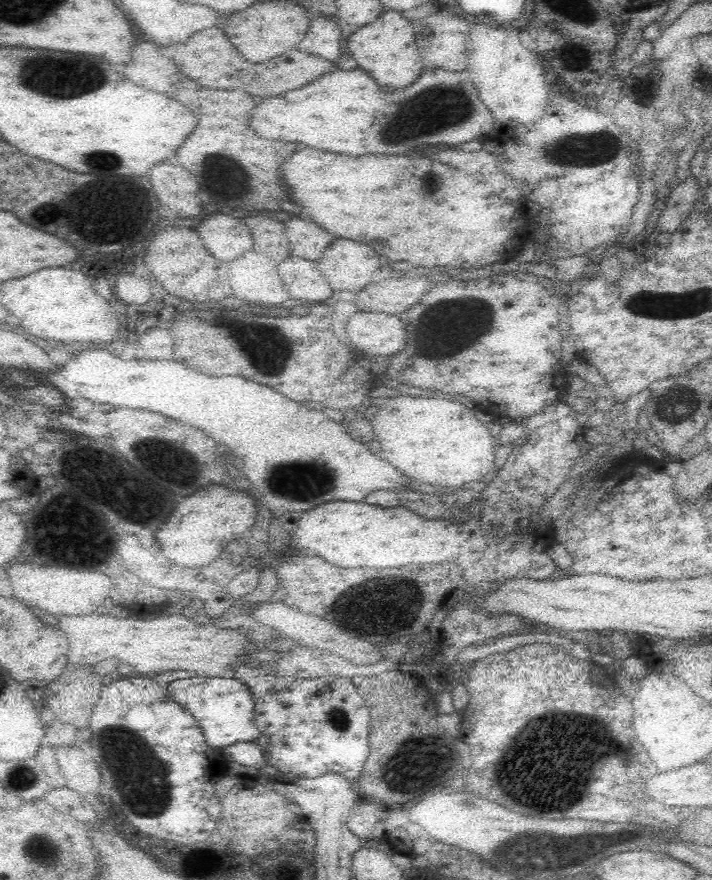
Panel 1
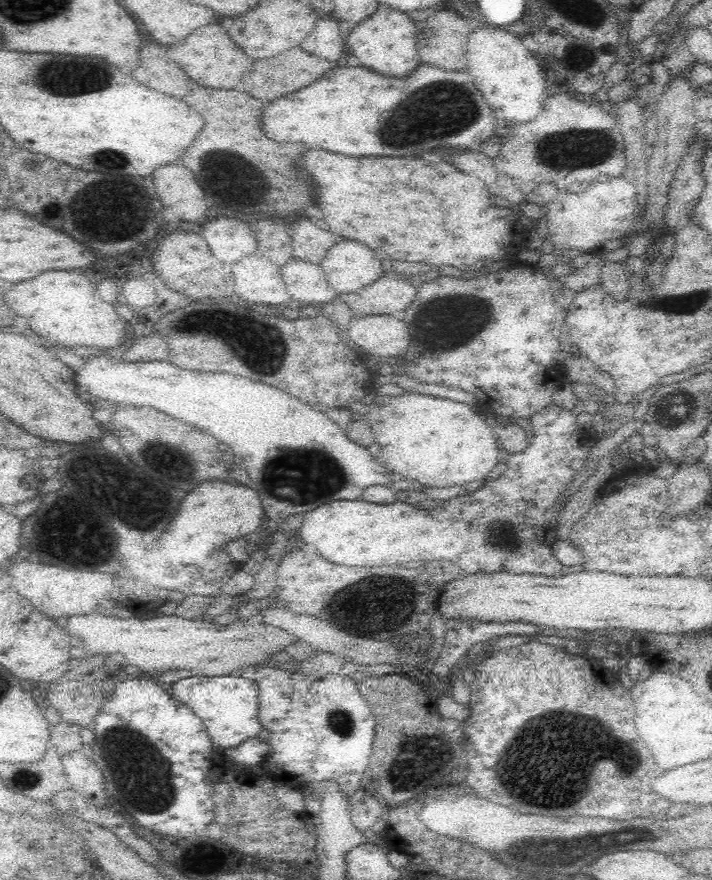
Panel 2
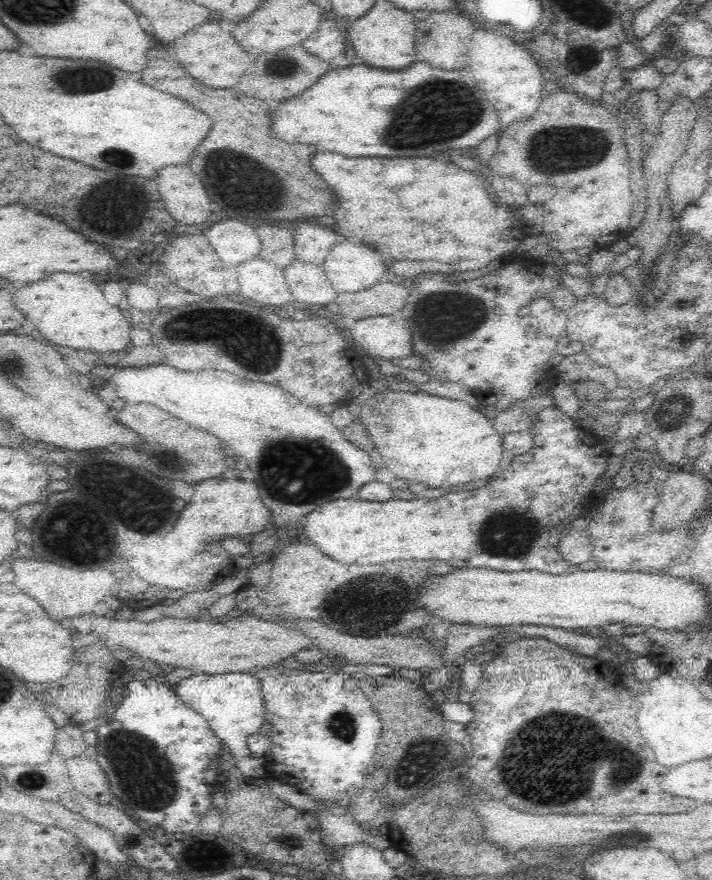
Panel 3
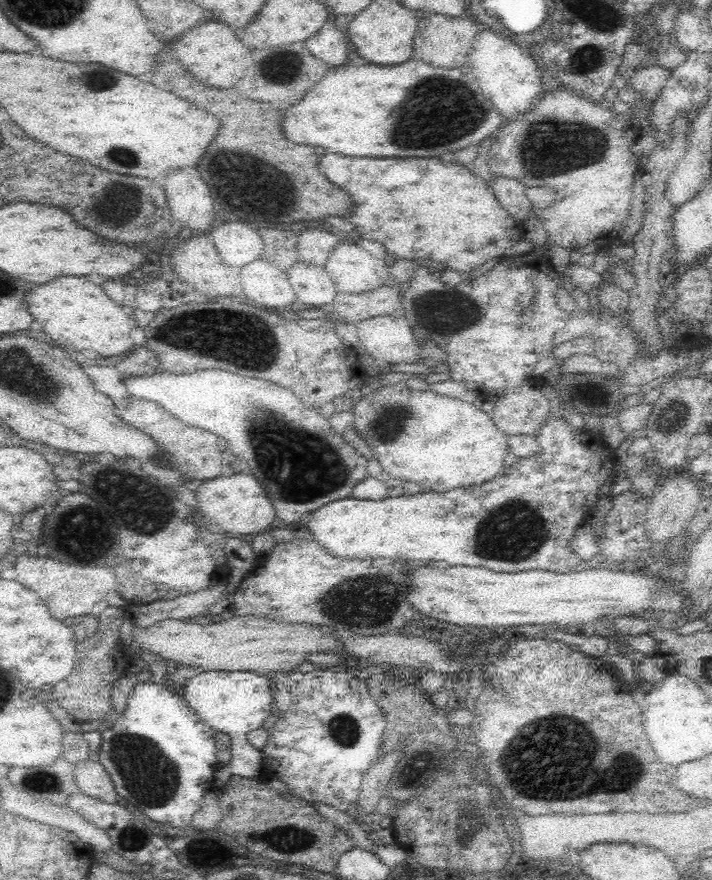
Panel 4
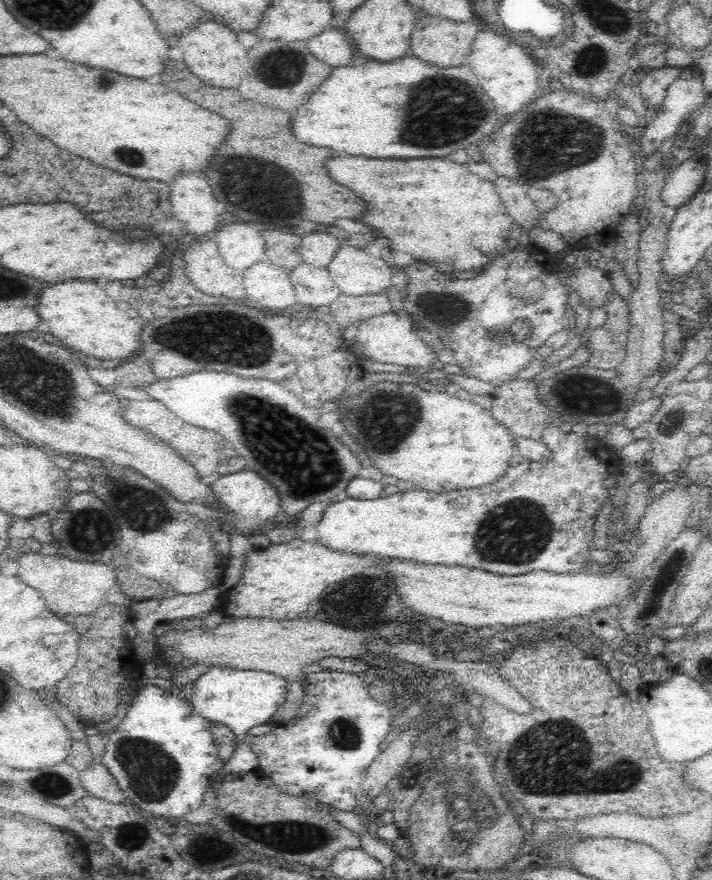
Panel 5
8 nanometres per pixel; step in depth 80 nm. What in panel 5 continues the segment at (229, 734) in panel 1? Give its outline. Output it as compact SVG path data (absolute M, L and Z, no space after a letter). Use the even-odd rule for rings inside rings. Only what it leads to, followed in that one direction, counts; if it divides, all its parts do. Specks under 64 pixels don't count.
M220 666L207 668L193 682L190 705L209 724L228 727L234 733L234 752L224 763L218 779L224 780L230 774L256 774L259 772L258 757L247 741L247 732L255 726L268 723L268 720L286 701L286 680L276 675L258 670L232 670Z

